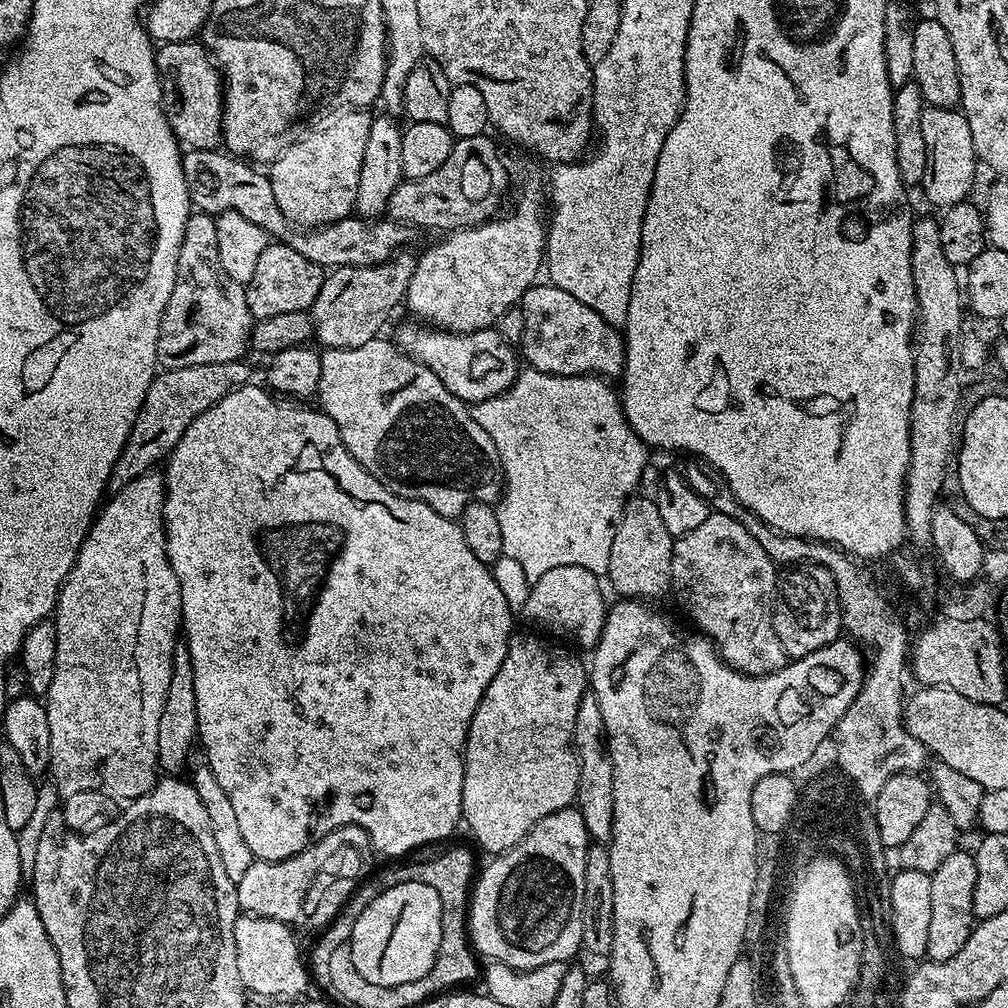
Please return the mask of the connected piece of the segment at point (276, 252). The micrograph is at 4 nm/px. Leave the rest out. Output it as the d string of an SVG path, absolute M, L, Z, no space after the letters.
M269 242L258 258L254 278L250 278L244 288L246 306L250 306L253 321L274 318L274 314L308 312L318 298L318 290L322 290L325 275L325 269L302 258L302 254L298 254L298 250L294 250L289 244Z

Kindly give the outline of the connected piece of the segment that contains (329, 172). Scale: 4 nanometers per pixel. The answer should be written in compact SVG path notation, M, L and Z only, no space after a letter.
M345 111L335 122L325 123L319 130L307 133L296 143L290 145L281 154L279 160L272 161L270 179L274 190L274 198L277 200L282 214L289 222L304 230L320 228L324 224L333 224L343 220L355 209L358 178L362 170L362 154L366 154L366 138L370 135L371 125L372 116L367 111Z

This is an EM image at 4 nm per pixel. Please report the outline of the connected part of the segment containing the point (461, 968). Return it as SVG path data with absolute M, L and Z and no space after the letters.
M452 848L449 852L444 852L441 856L436 856L433 860L424 860L421 864L404 864L396 866L396 876L404 876L412 880L415 876L420 876L420 882L426 882L434 886L438 898L442 901L442 910L446 914L442 922L442 942L436 955L436 964L430 966L430 974L426 978L418 978L414 986L420 986L414 994L422 996L422 1006L428 1001L447 993L449 990L459 989L461 986L468 986L472 979L477 979L478 964L476 968L477 953L470 943L470 933L468 931L468 914L470 911L470 897L474 887L474 877L478 872L478 863L472 857L472 852L468 848Z

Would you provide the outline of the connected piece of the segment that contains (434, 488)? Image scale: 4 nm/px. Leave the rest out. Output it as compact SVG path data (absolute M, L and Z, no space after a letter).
M377 338L366 342L366 346L357 348L329 348L320 352L320 361L322 362L322 378L320 379L320 390L318 393L319 407L338 426L338 434L346 446L348 453L356 459L359 464L366 469L371 476L387 482L388 488L396 492L399 496L404 496L407 500L417 500L426 506L430 506L438 514L449 518L458 518L467 504L482 502L483 504L492 504L499 501L504 491L504 470L500 462L500 455L486 430L474 422L469 405L465 401L459 400L434 374L434 370L427 368L422 362L418 362L407 351L395 348L390 341L385 338Z

